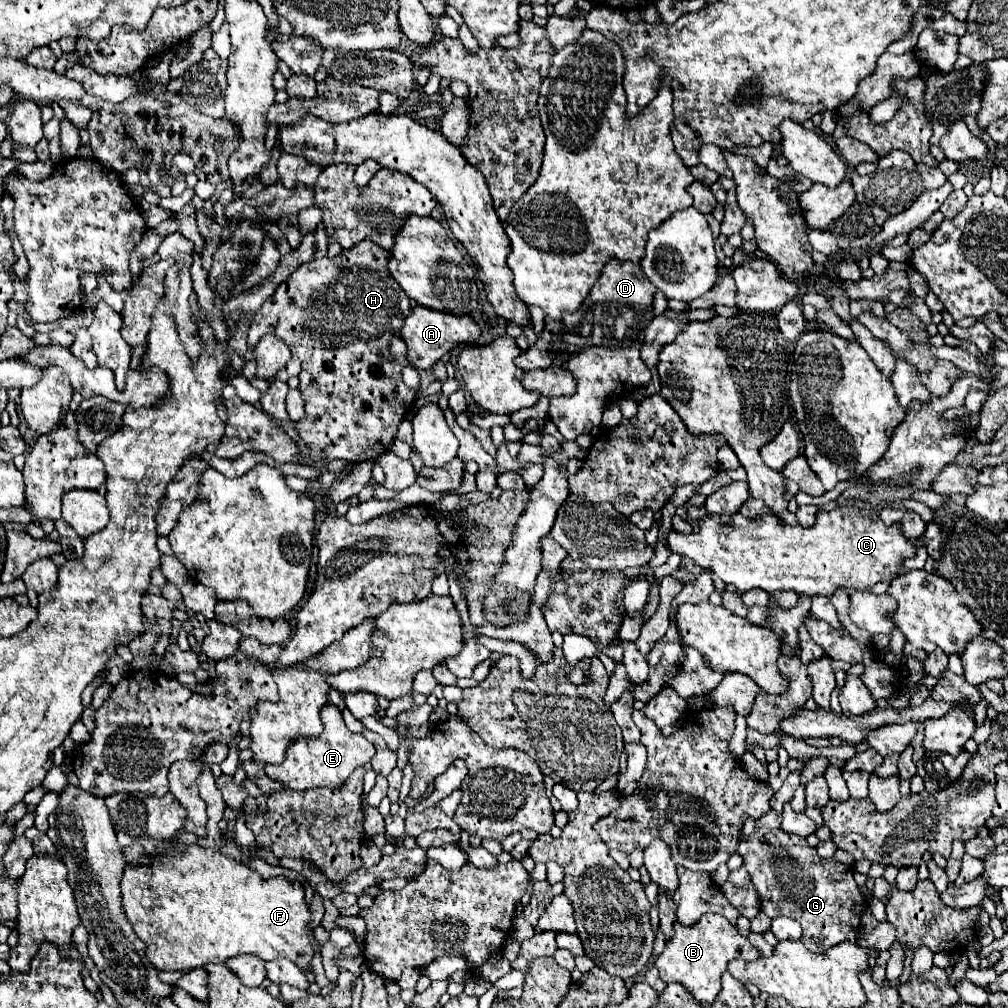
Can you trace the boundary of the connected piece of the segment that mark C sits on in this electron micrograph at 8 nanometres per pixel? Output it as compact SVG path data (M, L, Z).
M853 506L835 508L831 512L819 510L817 524L809 528L803 528L799 524L791 526L787 522L781 522L773 514L765 514L761 520L745 518L741 514L731 514L727 524L721 524L719 516L707 516L703 520L697 520L697 530L693 530L691 534L669 530L667 548L671 550L671 554L689 558L703 570L713 572L725 584L733 584L739 594L751 588L763 588L769 594L775 594L779 590L793 590L805 596L827 596L827 598L839 588L871 590L877 582L899 576L901 564L917 554L917 546L903 534L899 522L885 526L877 514Z

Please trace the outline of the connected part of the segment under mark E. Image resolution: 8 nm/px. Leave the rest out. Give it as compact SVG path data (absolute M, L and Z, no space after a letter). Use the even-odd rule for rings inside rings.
M325 704L321 710L323 732L317 738L297 738L289 750L283 764L267 764L265 774L281 782L291 790L307 790L307 788L341 788L341 784L349 778L349 774L367 764L375 756L375 748L361 734L351 732L341 716L341 710L333 704Z

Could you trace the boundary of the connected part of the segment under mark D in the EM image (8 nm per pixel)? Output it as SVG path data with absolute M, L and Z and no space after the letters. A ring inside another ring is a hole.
M609 260L579 310L563 316L563 320L545 318L545 328L537 336L537 342L515 358L515 364L523 370L559 366L573 374L577 382L575 394L569 398L555 398L549 406L549 418L555 422L565 440L589 434L593 426L601 424L601 414L613 396L629 394L629 390L645 386L651 380L651 372L639 356L639 346L645 326L653 320L653 296L655 286L641 272L639 264L629 260ZM587 322L597 324L595 328L601 332L601 342L583 344L583 326Z

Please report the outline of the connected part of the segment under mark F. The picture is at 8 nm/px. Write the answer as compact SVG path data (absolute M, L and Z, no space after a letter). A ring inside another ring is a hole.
M165 842L163 852L149 854L151 864L129 864L121 878L121 898L127 920L145 942L147 958L157 970L191 970L209 962L225 962L239 954L255 954L261 960L289 958L301 970L311 970L309 960L317 942L307 928L311 918L303 898L303 886L285 876L261 878L249 866L199 844Z

